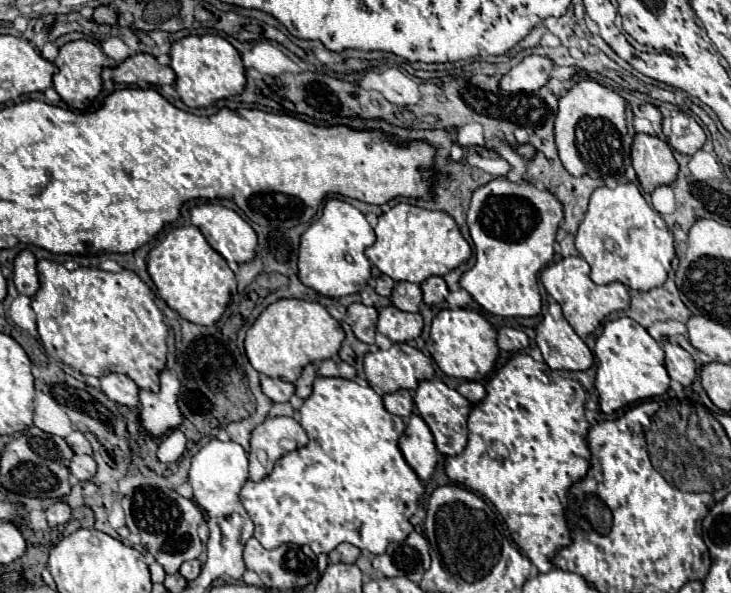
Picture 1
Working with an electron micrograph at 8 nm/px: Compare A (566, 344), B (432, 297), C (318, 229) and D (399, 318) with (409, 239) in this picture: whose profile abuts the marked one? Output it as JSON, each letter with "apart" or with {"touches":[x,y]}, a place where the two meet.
{"A":"apart","B":{"touches":[432,276]},"C":{"touches":[369,246]},"D":"apart"}

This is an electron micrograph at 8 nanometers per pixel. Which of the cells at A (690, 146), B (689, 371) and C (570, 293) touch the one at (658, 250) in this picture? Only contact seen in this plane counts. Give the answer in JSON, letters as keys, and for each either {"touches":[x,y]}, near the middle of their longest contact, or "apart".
{"A":"apart","B":"apart","C":{"touches":[596,282]}}

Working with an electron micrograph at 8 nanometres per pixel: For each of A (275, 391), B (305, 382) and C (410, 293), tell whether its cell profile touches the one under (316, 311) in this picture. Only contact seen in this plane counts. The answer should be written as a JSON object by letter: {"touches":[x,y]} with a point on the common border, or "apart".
{"A":{"touches":[278,378]},"B":{"touches":[303,368]},"C":"apart"}

